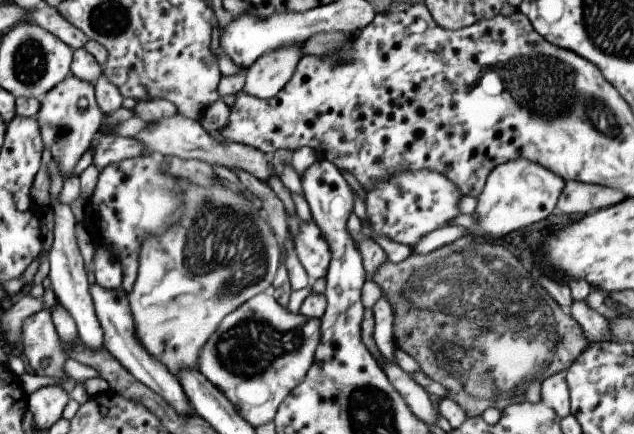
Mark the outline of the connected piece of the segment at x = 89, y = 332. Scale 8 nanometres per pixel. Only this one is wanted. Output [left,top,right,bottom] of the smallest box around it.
[47,161,104,351]

